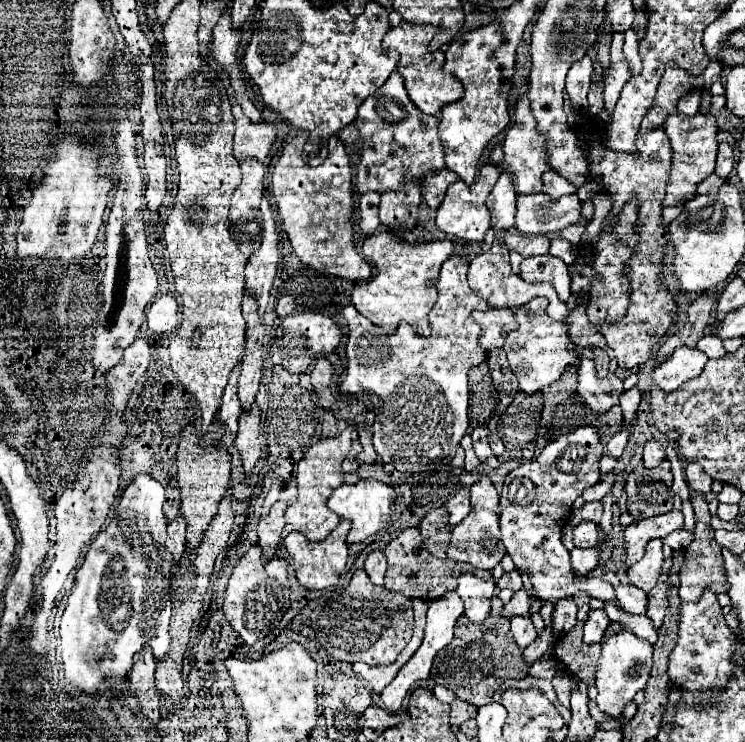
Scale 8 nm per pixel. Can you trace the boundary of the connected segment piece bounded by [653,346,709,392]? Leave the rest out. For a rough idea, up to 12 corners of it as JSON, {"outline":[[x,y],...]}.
{"outline":[[681,346],[653,370],[665,392],[677,390],[703,372],[709,358]]}

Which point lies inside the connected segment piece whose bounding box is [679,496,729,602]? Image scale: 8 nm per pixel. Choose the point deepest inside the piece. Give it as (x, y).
(703, 568)

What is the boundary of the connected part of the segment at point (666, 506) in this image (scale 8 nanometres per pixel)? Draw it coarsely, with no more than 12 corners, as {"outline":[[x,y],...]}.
{"outline":[[669,460],[635,468],[625,484],[635,520],[673,508]]}

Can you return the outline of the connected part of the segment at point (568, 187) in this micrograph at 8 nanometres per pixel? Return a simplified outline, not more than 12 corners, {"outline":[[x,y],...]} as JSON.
{"outline":[[555,170],[543,172],[545,194],[553,198],[577,192]]}

